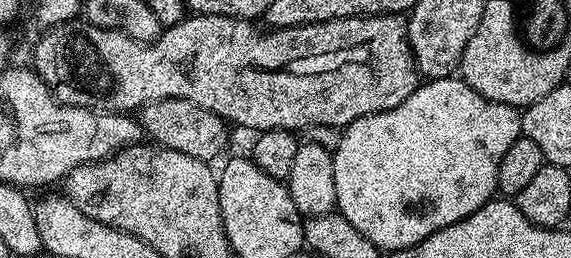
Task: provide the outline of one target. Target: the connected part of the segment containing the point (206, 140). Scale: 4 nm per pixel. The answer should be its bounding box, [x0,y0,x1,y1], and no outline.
[137,98,227,162]

